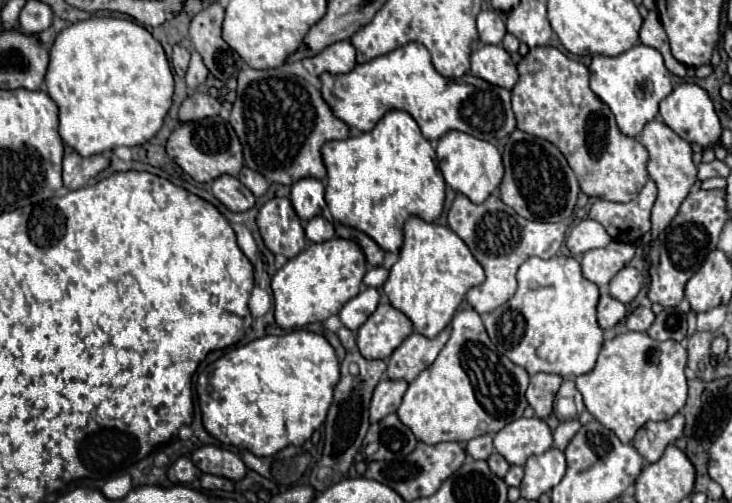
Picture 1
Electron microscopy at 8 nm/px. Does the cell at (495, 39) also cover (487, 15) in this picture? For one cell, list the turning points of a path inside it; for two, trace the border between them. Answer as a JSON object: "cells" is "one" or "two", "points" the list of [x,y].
{"cells":"one","points":[[490,27]]}

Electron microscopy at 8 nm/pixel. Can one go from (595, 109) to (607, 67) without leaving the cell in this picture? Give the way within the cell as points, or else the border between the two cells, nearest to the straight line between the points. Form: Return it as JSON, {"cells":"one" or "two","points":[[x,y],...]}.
{"cells":"two","points":[[589,67],[590,89],[610,107],[610,111],[614,114],[620,131],[624,135],[628,135],[628,137],[639,138]]}

